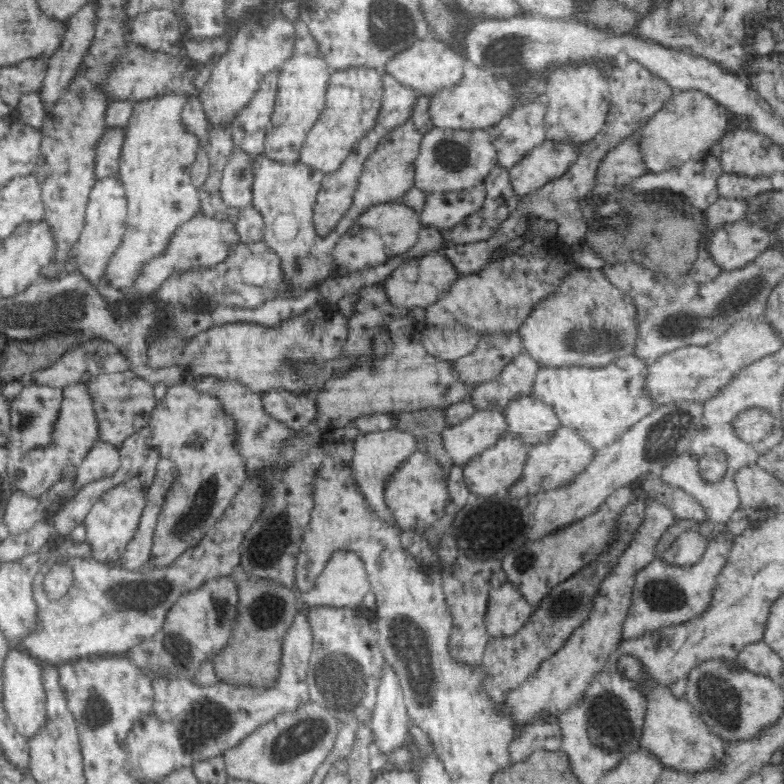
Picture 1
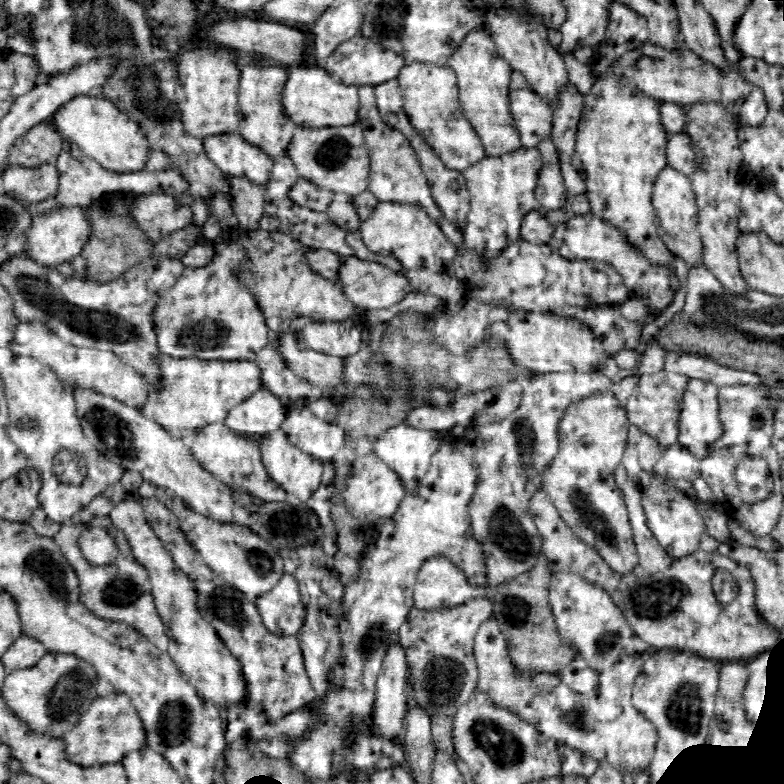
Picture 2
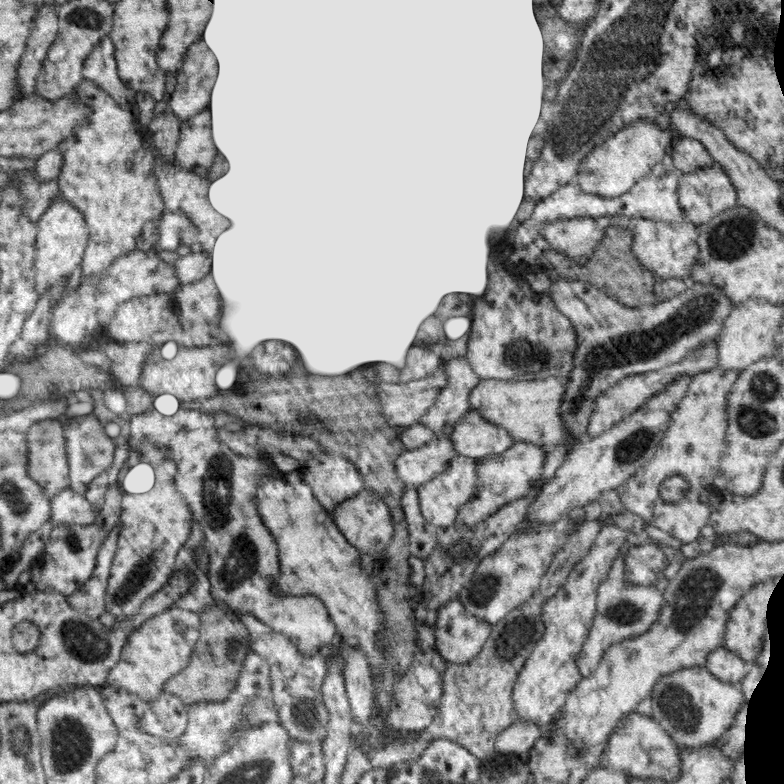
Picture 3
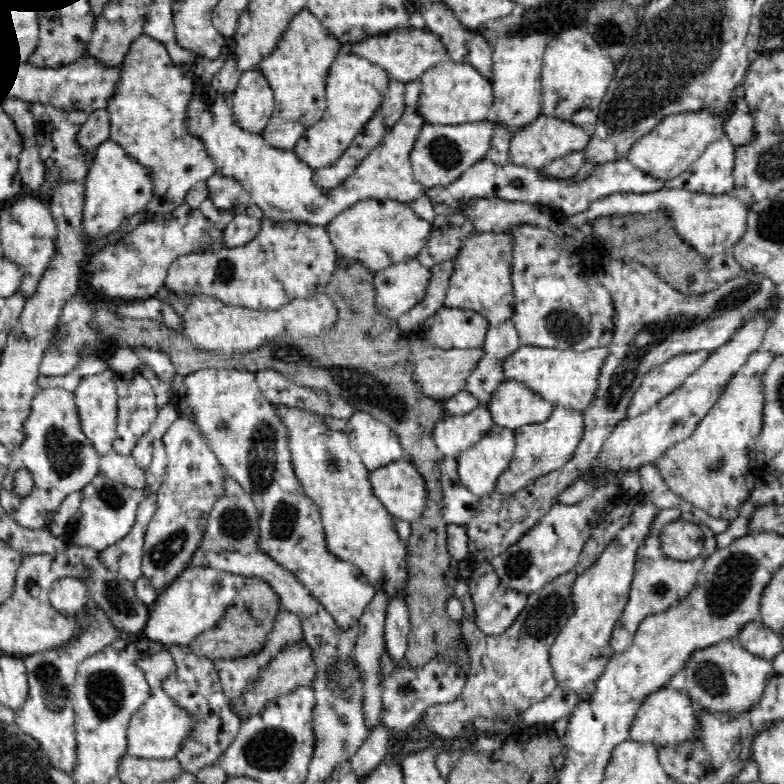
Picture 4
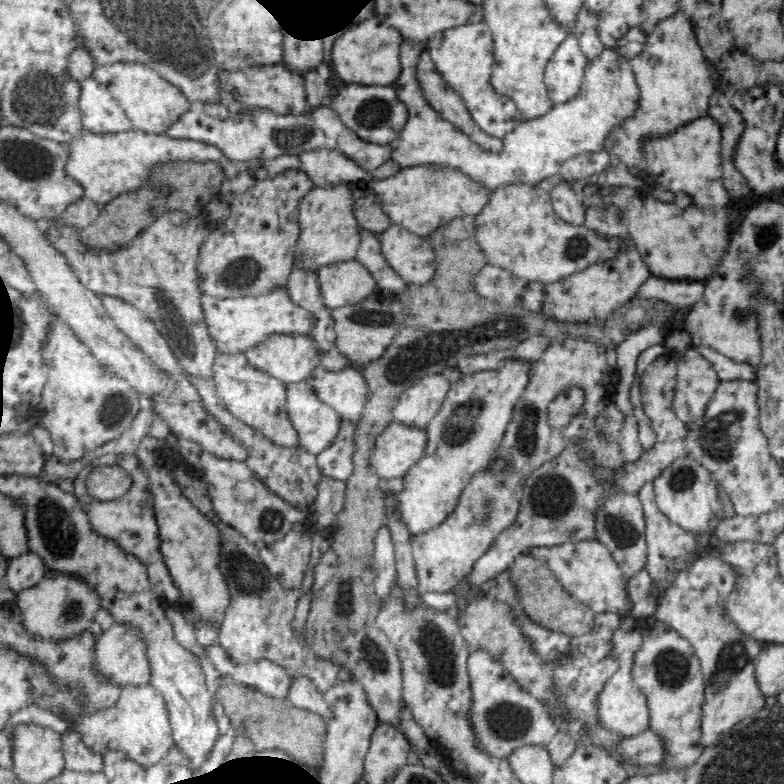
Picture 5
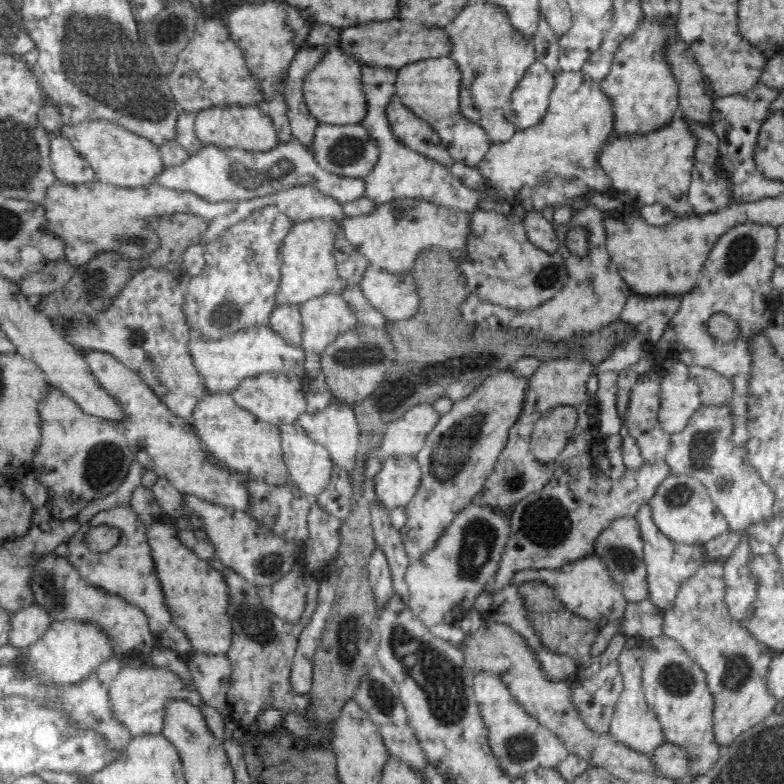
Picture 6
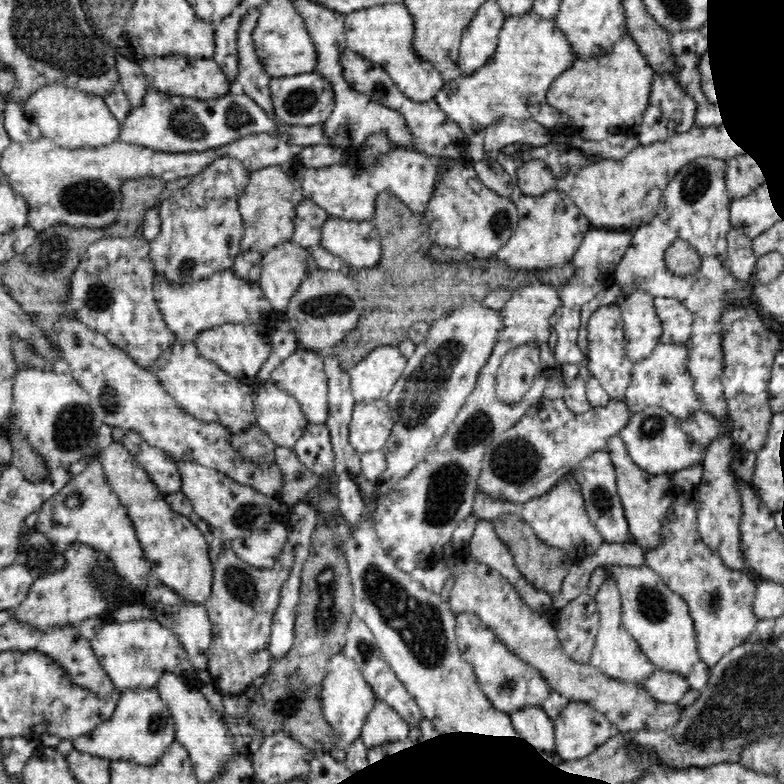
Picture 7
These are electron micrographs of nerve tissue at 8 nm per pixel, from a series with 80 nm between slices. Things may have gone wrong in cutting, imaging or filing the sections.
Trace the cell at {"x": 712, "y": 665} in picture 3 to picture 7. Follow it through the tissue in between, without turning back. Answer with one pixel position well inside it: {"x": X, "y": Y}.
{"x": 10, "y": 586}

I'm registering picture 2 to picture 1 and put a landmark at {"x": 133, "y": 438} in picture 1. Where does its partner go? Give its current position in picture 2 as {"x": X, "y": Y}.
{"x": 650, "y": 438}

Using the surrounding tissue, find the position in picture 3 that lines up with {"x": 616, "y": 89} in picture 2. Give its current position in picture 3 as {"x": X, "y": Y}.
{"x": 111, "y": 130}

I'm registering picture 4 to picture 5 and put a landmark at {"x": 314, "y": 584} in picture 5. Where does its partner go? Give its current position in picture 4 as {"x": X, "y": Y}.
{"x": 468, "y": 626}

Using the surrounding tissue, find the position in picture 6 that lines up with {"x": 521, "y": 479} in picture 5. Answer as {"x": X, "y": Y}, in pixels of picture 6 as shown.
{"x": 515, "y": 507}

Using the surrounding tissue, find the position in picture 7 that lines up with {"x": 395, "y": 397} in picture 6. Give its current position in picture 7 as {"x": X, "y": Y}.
{"x": 360, "y": 345}

